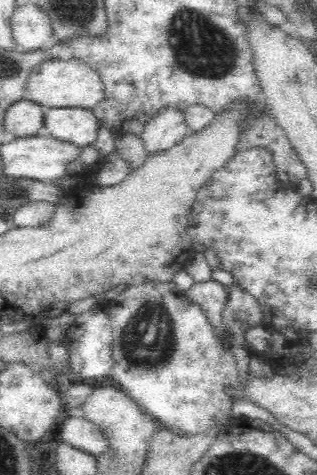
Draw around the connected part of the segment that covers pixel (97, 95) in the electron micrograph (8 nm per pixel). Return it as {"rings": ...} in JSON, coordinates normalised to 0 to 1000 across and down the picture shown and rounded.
{"rings":[[[170,120],[164,126],[145,124],[117,133],[85,158],[82,171],[85,206],[101,215],[132,221],[142,229],[192,225],[262,225],[290,229],[328,206],[328,179],[297,145],[274,139],[265,128],[224,122],[221,126],[186,126]]]}

